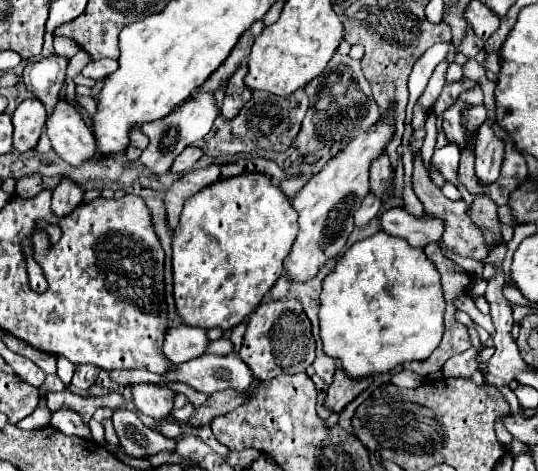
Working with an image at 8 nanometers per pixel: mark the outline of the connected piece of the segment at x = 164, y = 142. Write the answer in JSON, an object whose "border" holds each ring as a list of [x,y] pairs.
{"border":[[[196,90],[196,94],[190,96],[190,102],[182,104],[176,112],[156,120],[156,122],[148,122],[146,126],[136,126],[140,132],[144,132],[150,140],[148,148],[142,152],[140,162],[154,174],[166,174],[170,172],[172,162],[176,160],[176,156],[190,144],[194,144],[196,140],[202,140],[210,128],[214,118],[218,116],[218,108],[216,108],[216,100],[210,94],[202,94],[200,90]]]}

